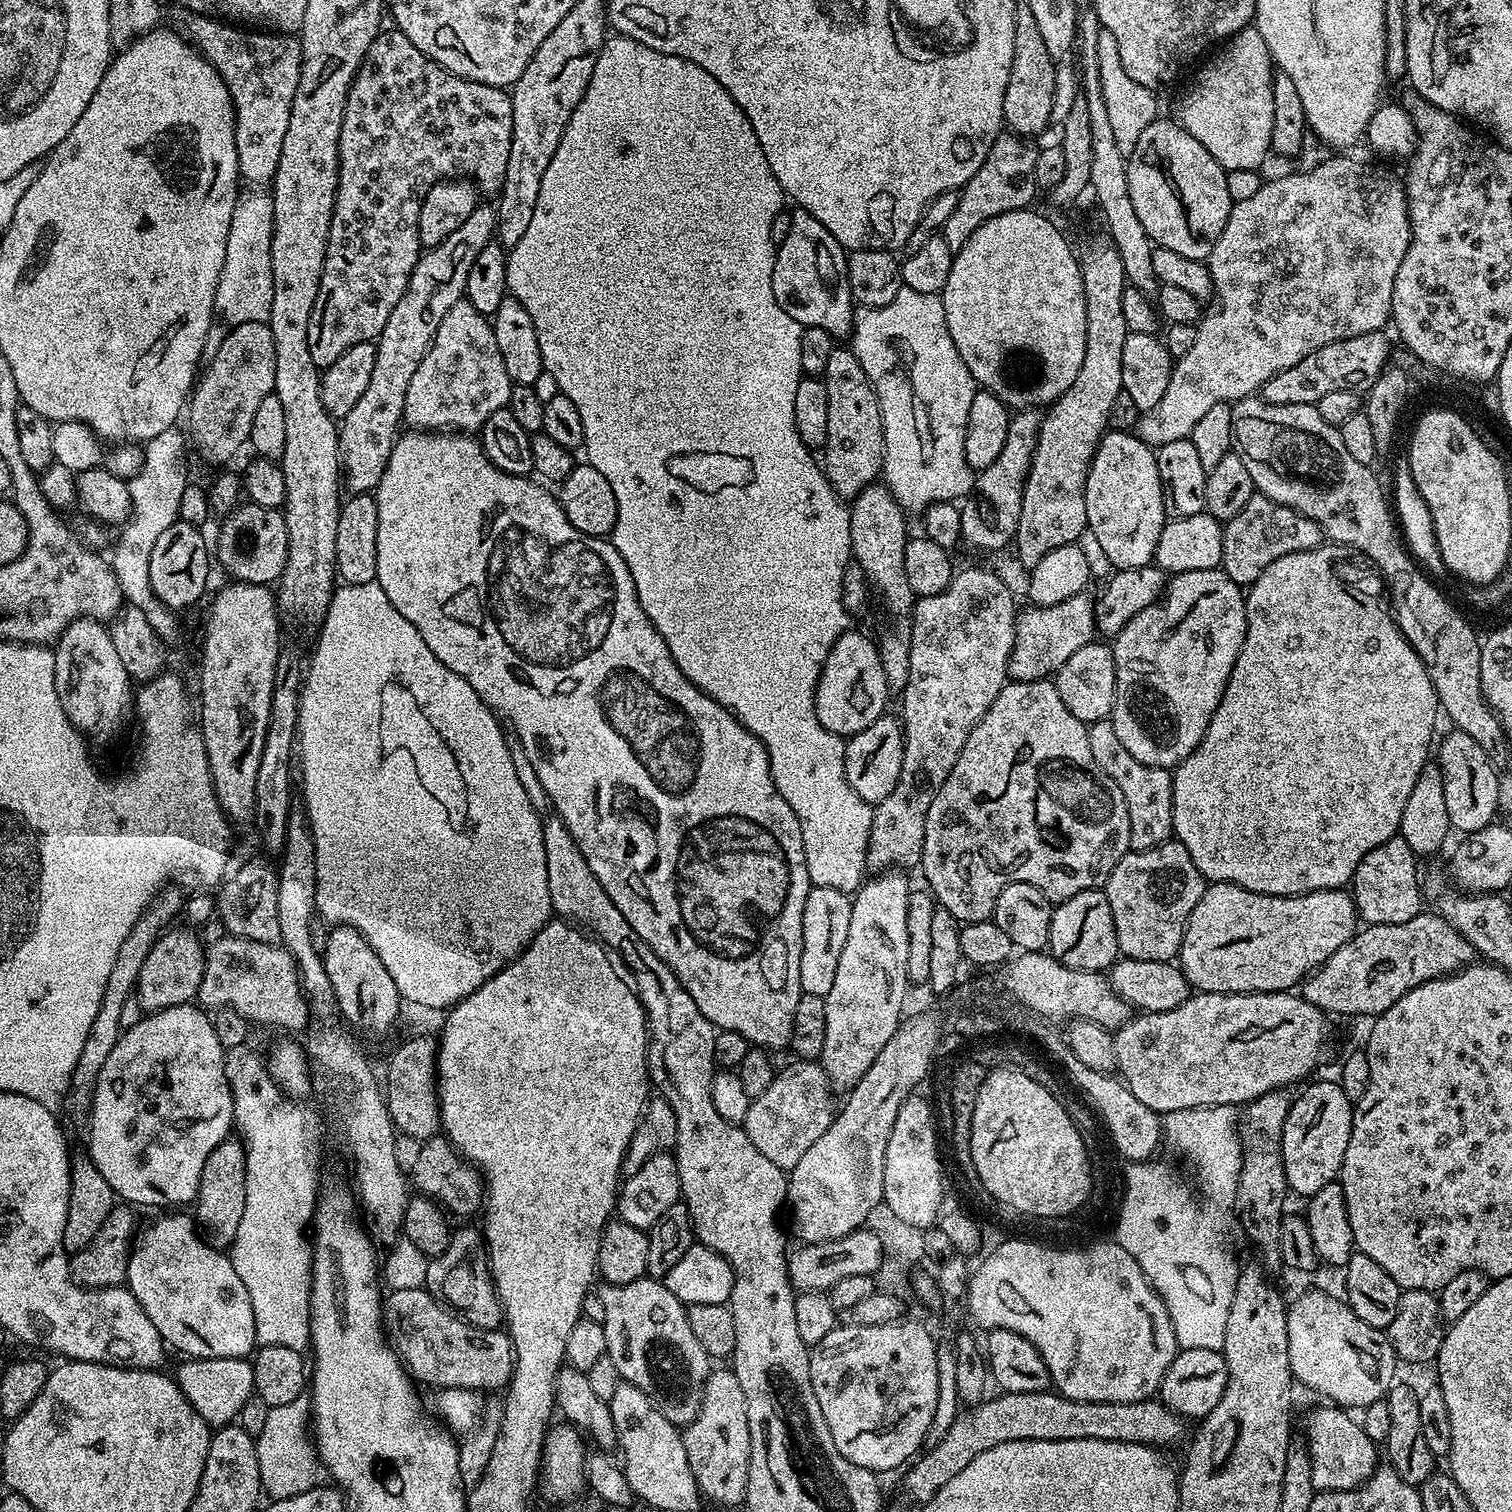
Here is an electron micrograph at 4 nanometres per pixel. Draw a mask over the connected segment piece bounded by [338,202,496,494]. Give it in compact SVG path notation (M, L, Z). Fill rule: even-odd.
M488 202L477 203L470 218L466 218L466 222L450 234L450 238L427 249L417 260L412 267L410 282L402 298L398 298L398 306L394 306L390 318L386 318L386 326L382 326L375 341L376 357L370 383L362 398L354 402L350 414L342 417L338 428L342 480L349 493L375 493L378 482L382 482L382 474L386 474L386 462L402 428L410 378L414 378L414 370L418 370L422 358L426 358L434 342L434 334L438 334L438 326L442 326L442 318L446 318L450 306L465 299L464 287L466 278L470 278L474 258L478 258L478 254L482 254L482 246L493 243L496 236L495 207L484 203Z

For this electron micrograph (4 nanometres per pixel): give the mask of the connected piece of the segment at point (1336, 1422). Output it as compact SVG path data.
M1338 1406L1324 1407L1328 1408L1318 1408L1307 1416L1304 1428L1308 1457L1311 1458L1312 1488L1316 1492L1352 1491L1364 1484L1376 1470L1377 1445L1349 1411Z

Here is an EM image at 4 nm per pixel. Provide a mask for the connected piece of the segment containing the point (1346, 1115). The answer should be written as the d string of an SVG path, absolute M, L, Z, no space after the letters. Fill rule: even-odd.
M1335 1079L1315 1080L1305 1083L1299 1089L1300 1097L1297 1095L1293 1099L1286 1114L1280 1143L1286 1182L1289 1189L1293 1193L1297 1192L1301 1198L1318 1194L1322 1186L1333 1183L1339 1177L1342 1158L1346 1158L1346 1146L1350 1142L1352 1129L1354 1104L1346 1098L1340 1083Z

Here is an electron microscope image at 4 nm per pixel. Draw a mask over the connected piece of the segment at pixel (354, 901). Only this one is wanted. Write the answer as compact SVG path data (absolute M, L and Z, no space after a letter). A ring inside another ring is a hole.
M344 584L337 587L318 632L320 637L312 652L312 661L306 664L301 693L302 719L296 730L294 752L298 757L299 779L300 776L304 779L302 811L308 817L314 838L319 919L332 926L349 924L357 928L370 942L374 954L382 958L382 966L390 970L390 978L394 978L394 986L398 986L401 1001L408 1003L409 1000L420 1008L447 1010L474 994L478 986L502 971L524 951L538 930L553 919L550 886L546 886L544 825L534 806L530 806L530 798L526 798L522 782L518 782L514 758L508 749L508 736L496 713L484 705L474 686L470 686L462 674L454 674L454 670L432 658L430 646L422 642L416 629L409 628L406 621L392 611L390 598L385 597L380 584Z

